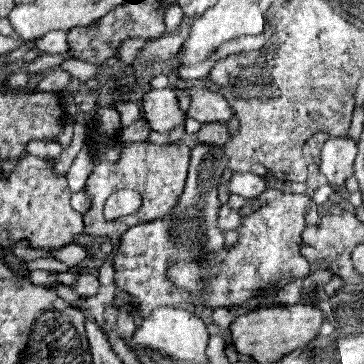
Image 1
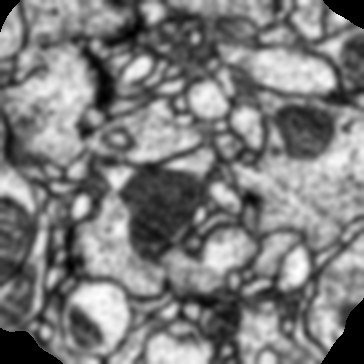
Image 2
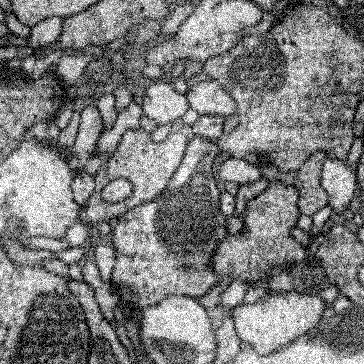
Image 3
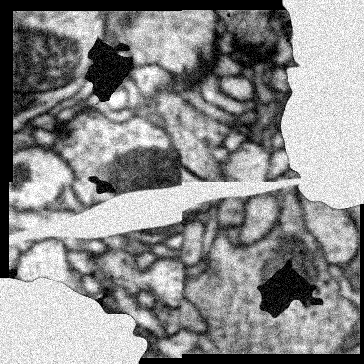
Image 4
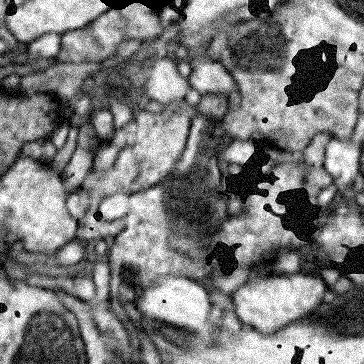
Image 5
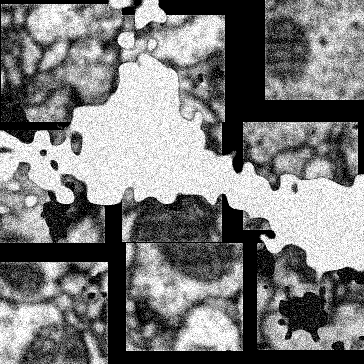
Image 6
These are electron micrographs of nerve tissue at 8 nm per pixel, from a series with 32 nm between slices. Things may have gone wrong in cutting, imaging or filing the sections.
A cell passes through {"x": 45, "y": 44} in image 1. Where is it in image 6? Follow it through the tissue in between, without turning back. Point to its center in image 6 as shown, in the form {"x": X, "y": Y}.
{"x": 54, "y": 56}

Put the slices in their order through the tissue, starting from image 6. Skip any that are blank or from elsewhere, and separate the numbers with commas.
6, 4, 2, 3, 5, 1

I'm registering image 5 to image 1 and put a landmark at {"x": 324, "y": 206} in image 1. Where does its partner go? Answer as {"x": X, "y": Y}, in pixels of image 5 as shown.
{"x": 330, "y": 204}

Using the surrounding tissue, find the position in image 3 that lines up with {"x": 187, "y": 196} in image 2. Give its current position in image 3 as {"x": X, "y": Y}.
{"x": 206, "y": 195}

